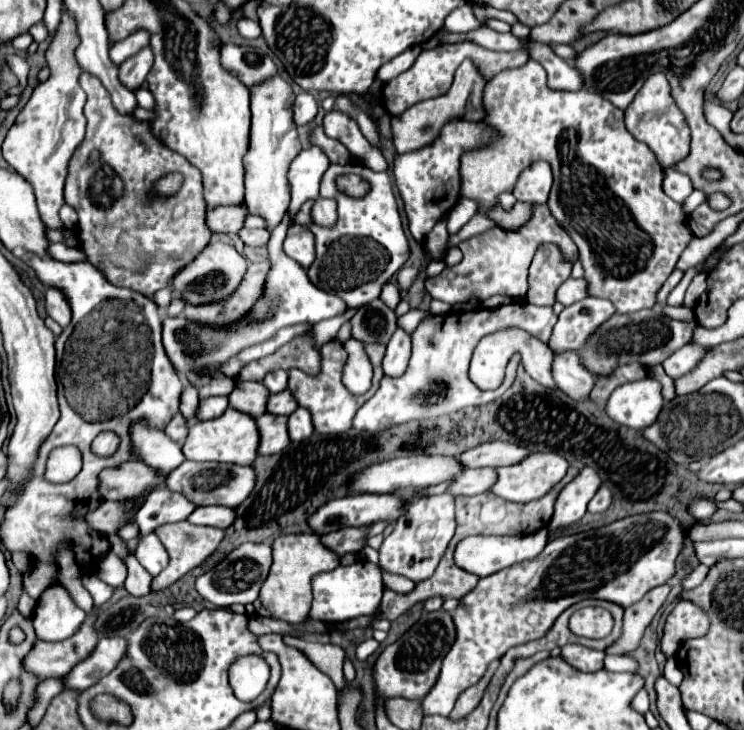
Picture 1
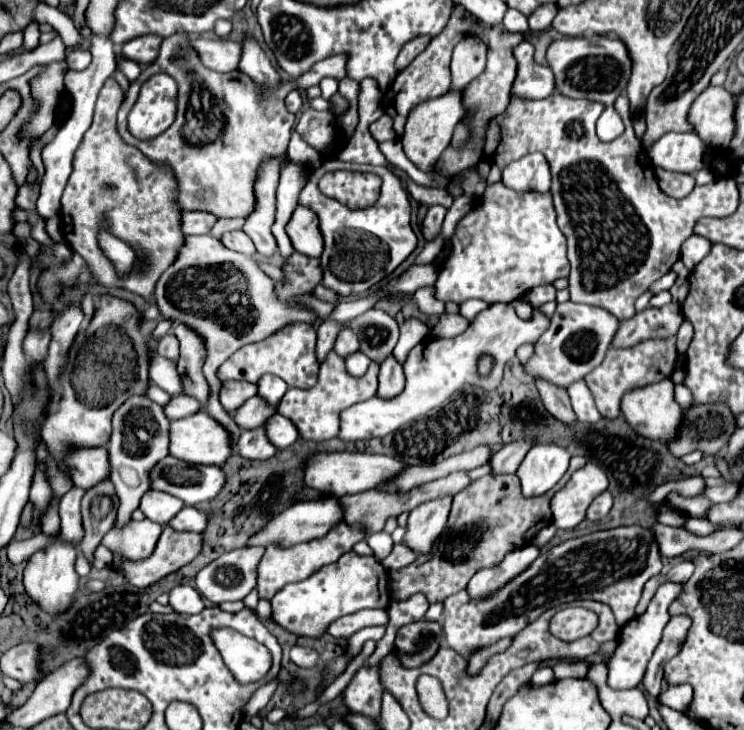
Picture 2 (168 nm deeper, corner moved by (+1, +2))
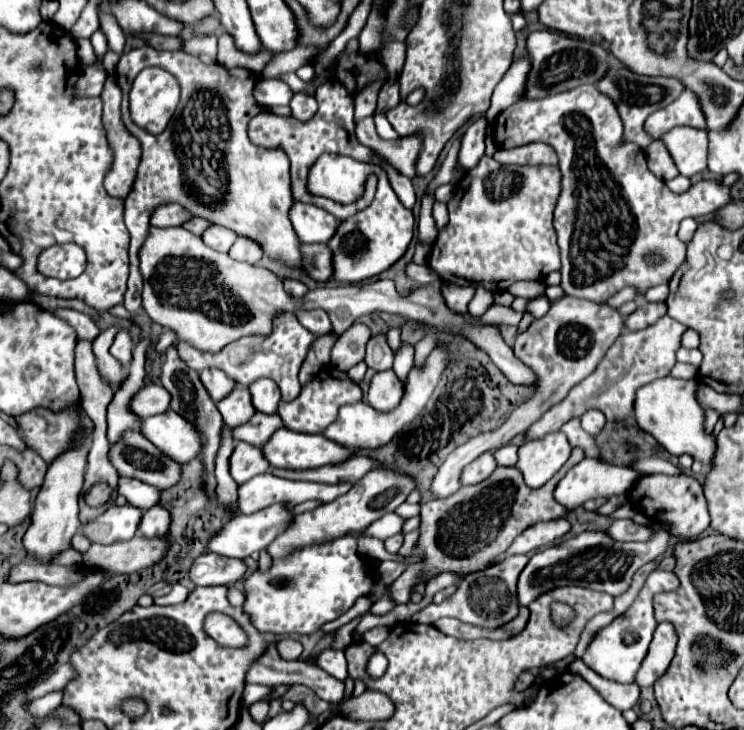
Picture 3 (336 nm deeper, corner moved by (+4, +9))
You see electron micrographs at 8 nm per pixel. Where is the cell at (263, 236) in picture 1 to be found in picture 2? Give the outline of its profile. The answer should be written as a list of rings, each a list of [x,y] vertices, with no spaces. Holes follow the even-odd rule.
[[[231,231],[231,233],[223,233],[221,241],[229,247],[235,249],[239,253],[247,253],[247,255],[255,255],[255,247],[253,241],[249,239],[249,235],[245,231]]]

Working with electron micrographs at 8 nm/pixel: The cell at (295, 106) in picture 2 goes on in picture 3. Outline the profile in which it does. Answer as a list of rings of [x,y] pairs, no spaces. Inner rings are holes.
[[[258,78],[258,84],[254,86],[254,98],[262,106],[276,106],[276,104],[290,104],[292,90],[276,78]]]

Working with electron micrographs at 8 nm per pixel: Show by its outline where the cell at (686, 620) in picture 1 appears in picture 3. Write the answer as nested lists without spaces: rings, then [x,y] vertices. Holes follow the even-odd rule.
[[[662,622],[658,624],[654,638],[650,642],[648,654],[642,662],[642,668],[636,674],[636,684],[643,688],[645,686],[653,686],[654,682],[666,672],[666,668],[670,666],[672,658],[674,658],[674,648],[676,648],[676,634],[672,624]]]

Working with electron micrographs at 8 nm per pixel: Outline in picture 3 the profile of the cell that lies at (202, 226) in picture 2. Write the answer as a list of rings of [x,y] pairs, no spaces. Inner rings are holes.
[[[162,204],[150,216],[150,224],[156,228],[180,226],[186,220],[190,220],[190,214],[184,208],[180,208],[178,204]]]

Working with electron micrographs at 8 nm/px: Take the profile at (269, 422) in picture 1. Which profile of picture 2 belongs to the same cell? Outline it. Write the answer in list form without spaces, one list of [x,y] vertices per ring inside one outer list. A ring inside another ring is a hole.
[[[257,427],[253,431],[241,431],[241,437],[237,441],[237,449],[239,449],[241,457],[255,459],[255,461],[269,459],[277,453],[277,447],[273,447],[273,443],[269,441],[265,427]]]

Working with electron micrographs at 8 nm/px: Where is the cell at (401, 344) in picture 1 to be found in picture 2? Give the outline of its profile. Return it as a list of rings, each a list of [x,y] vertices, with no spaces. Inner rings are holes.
[[[389,355],[389,359],[385,359],[385,363],[381,363],[377,395],[391,399],[391,397],[399,395],[403,391],[403,387],[405,387],[405,377],[403,377],[401,363],[395,359],[395,355]]]

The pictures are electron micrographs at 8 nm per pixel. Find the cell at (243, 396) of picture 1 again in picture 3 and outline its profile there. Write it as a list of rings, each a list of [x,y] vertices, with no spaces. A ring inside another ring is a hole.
[[[206,368],[200,372],[200,380],[204,384],[204,388],[208,390],[210,398],[216,402],[216,400],[222,400],[224,396],[230,394],[232,388],[236,388],[234,380],[230,380],[228,376],[222,376],[222,370],[216,370],[216,368]]]

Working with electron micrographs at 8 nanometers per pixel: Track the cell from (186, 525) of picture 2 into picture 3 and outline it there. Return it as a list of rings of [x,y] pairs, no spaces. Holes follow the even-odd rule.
[[[160,506],[146,510],[146,514],[142,516],[142,526],[138,528],[138,532],[142,536],[162,536],[164,532],[168,532],[170,528],[170,516],[166,514],[166,510],[162,510]]]

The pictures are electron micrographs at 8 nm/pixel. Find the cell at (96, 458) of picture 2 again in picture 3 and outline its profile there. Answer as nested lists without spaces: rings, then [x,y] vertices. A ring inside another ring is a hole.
[[[36,408],[16,416],[16,422],[26,446],[38,452],[48,464],[70,446],[72,434],[78,428],[74,410],[54,414],[46,408]]]

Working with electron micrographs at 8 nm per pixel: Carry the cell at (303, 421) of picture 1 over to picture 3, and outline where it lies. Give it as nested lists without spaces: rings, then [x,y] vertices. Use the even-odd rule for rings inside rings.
[[[256,412],[246,424],[232,430],[232,438],[254,444],[254,446],[262,446],[262,440],[268,440],[268,436],[276,432],[276,428],[282,428],[280,416],[276,414],[266,416]]]

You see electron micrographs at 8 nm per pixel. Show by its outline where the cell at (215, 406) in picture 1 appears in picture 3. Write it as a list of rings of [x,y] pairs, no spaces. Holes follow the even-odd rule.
[[[146,382],[138,394],[134,394],[134,400],[130,400],[130,410],[136,412],[138,418],[148,418],[160,412],[166,412],[170,404],[170,394],[154,382]]]

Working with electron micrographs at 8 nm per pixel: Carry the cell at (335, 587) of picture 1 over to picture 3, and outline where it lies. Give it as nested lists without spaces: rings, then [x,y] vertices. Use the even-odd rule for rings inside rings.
[[[342,536],[332,542],[304,546],[284,558],[272,560],[272,566],[266,572],[252,572],[244,578],[244,612],[250,616],[250,622],[258,632],[264,634],[314,634],[322,624],[342,616],[360,596],[368,596],[372,590],[372,576],[368,564],[356,552],[356,538]]]

